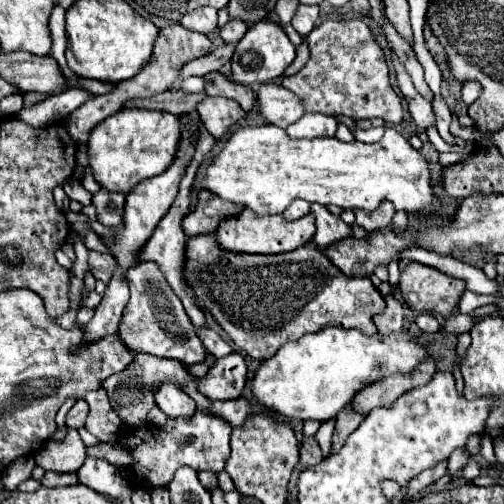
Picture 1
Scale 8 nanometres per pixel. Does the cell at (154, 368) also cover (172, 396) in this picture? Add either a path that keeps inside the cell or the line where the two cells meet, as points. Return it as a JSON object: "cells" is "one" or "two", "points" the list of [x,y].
{"cells":"two","points":[[155,407],[153,391],[156,391],[156,388],[160,386],[162,382],[173,382],[174,384],[177,384],[178,386],[182,387]]}

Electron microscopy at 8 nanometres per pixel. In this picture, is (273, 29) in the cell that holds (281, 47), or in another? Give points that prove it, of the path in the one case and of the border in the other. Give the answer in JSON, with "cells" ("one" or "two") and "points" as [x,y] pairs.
{"cells":"one","points":[[282,42]]}

